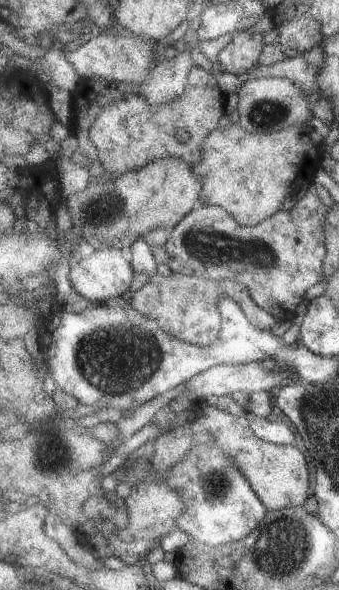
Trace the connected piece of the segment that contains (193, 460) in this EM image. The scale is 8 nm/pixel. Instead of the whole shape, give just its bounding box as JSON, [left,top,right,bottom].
[162,445,269,546]

